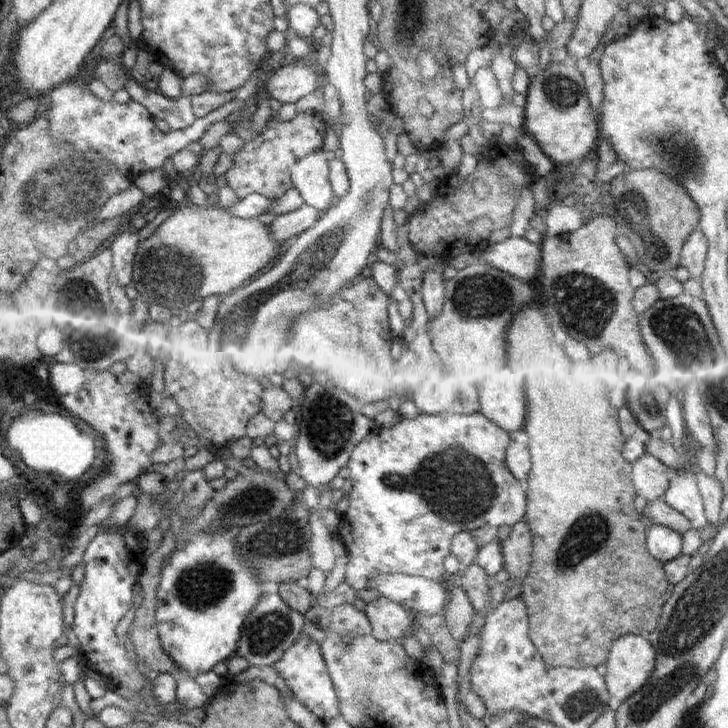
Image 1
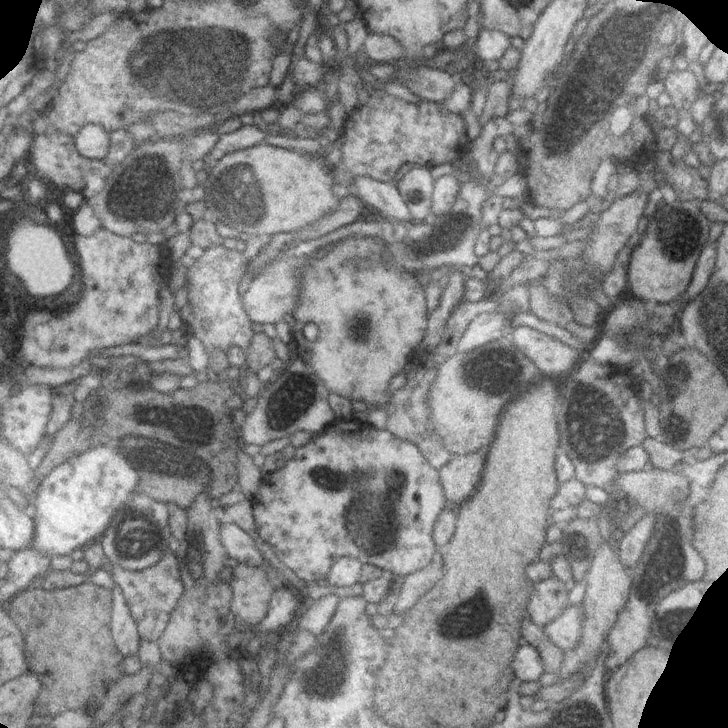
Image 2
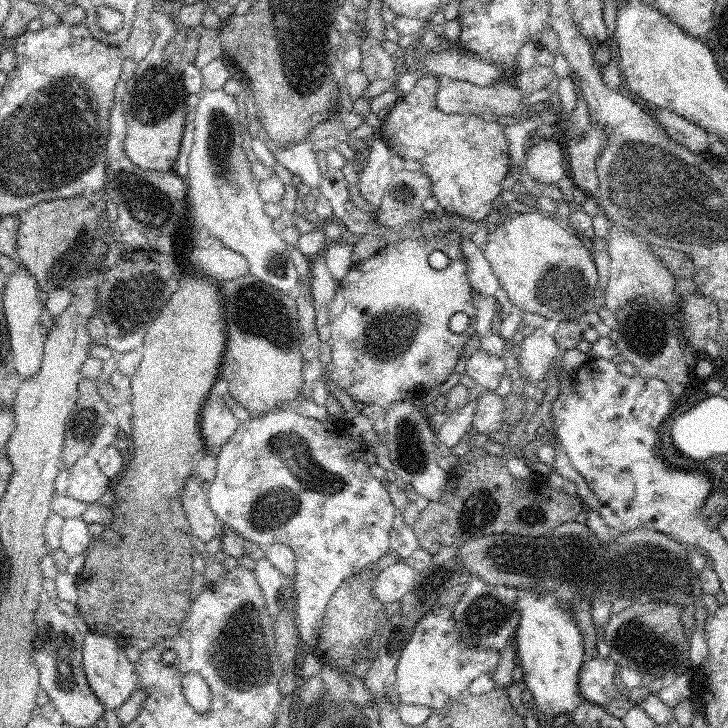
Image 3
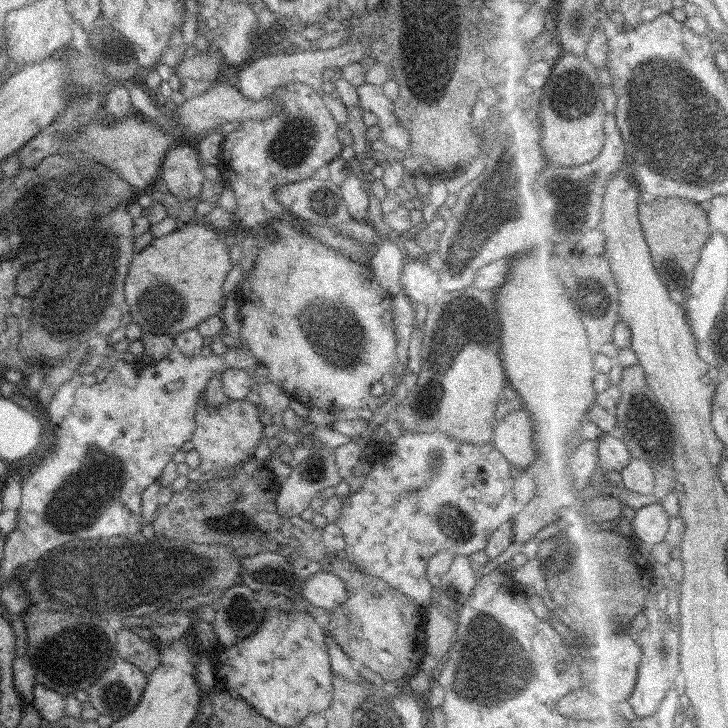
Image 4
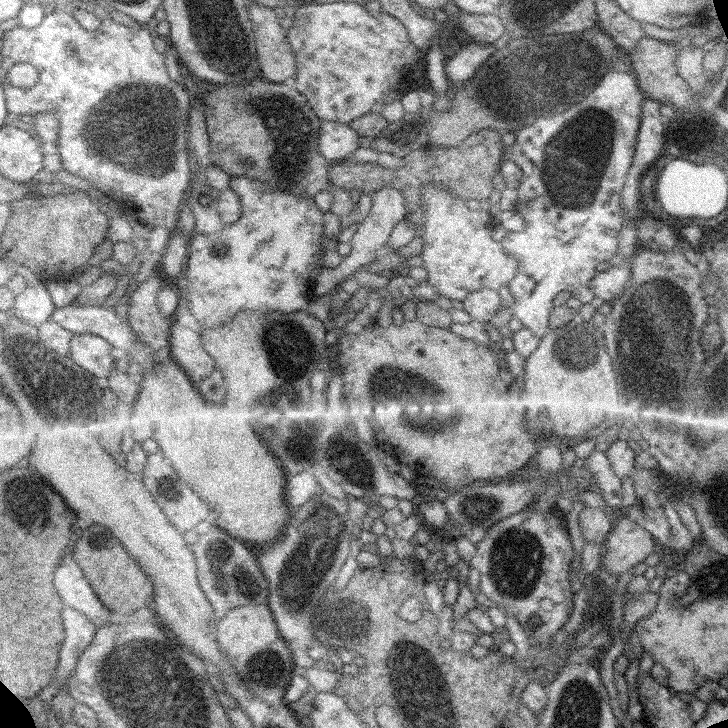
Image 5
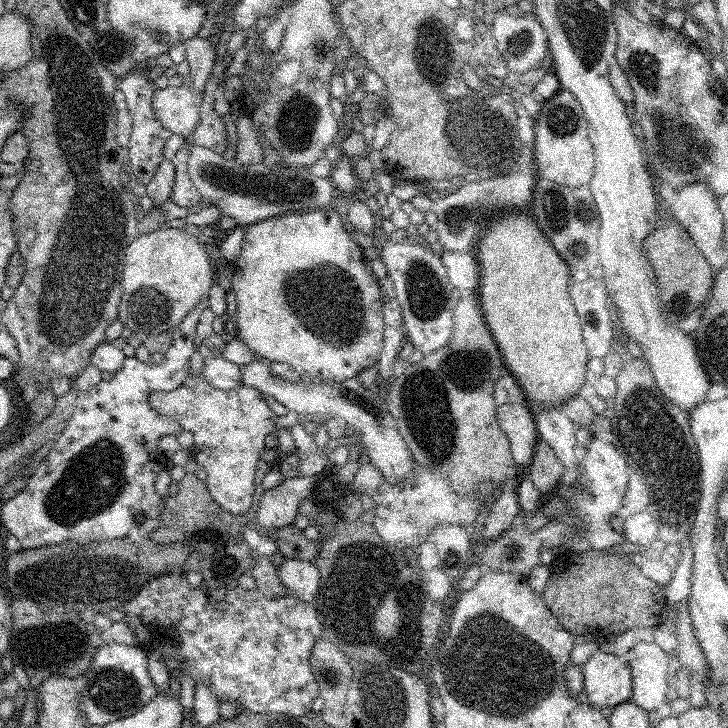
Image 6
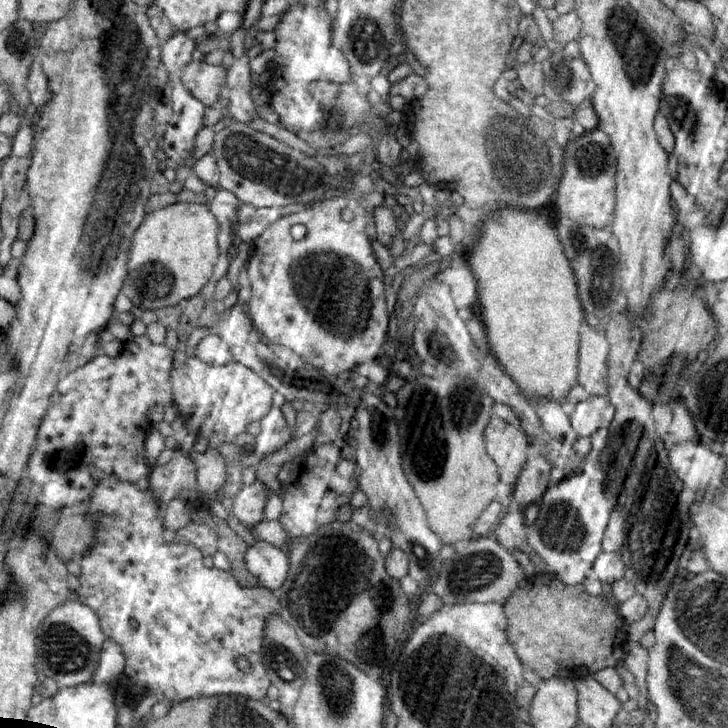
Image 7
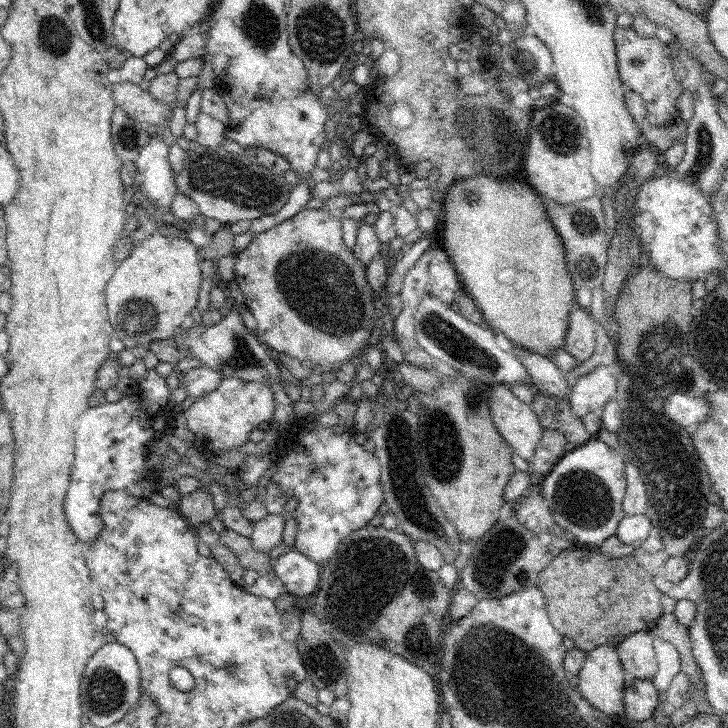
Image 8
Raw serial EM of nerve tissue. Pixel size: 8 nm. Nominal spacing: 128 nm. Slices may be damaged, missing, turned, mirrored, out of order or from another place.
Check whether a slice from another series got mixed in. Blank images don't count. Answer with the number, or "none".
none

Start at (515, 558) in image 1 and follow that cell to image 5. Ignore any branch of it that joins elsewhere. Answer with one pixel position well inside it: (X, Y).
(144, 318)

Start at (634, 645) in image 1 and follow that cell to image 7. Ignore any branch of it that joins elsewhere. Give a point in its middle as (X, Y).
(554, 712)

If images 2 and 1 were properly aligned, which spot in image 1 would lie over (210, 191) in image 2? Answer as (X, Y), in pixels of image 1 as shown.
(136, 292)

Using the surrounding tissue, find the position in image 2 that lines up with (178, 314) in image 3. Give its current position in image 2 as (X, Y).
(549, 414)

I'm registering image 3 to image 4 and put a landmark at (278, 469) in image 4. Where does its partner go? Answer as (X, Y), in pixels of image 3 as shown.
(450, 461)

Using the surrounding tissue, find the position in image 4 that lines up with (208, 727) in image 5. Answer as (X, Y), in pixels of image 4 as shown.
(640, 70)

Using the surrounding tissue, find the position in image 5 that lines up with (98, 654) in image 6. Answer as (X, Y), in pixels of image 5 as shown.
(508, 0)

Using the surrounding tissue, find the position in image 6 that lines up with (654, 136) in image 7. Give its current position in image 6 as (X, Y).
(617, 96)

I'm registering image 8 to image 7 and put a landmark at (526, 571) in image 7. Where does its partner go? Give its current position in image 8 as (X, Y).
(555, 545)

